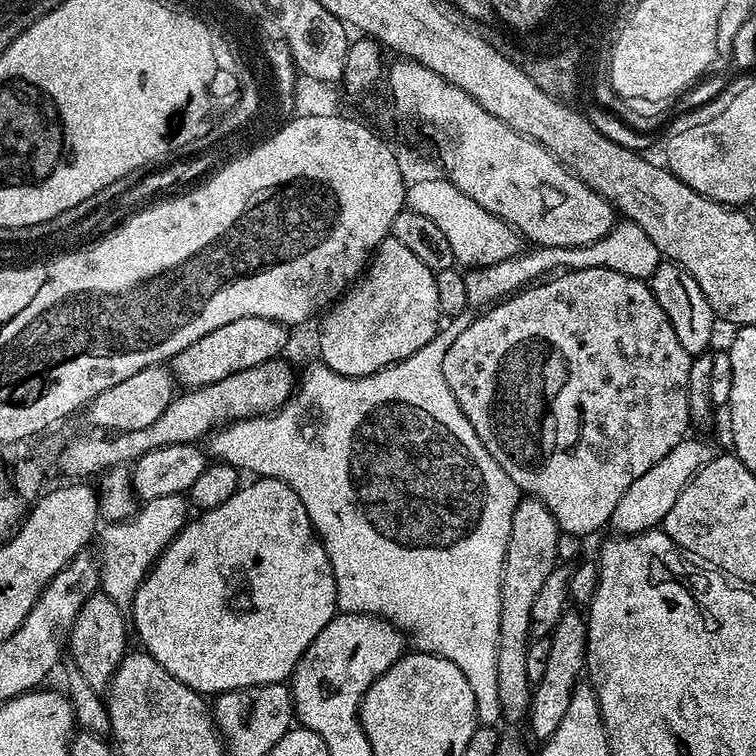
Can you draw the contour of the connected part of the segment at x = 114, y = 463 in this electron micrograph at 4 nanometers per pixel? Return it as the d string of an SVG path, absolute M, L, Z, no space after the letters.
M277 358L262 362L258 366L250 366L250 370L238 370L238 374L222 378L222 382L184 390L181 393L181 396L179 393L172 399L170 406L166 406L162 418L150 422L150 426L115 434L74 437L60 452L60 468L68 475L65 477L94 478L107 472L109 468L131 465L150 450L175 444L195 444L226 424L276 412L294 395L294 376L292 380L292 368L284 358Z

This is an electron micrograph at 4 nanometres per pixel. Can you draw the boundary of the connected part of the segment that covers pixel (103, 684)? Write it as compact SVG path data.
M97 590L84 603L82 610L78 610L76 621L72 623L72 631L66 637L66 648L67 651L72 651L71 663L82 672L82 677L86 678L86 682L99 694L107 693L108 685L111 684L118 666L124 661L124 657L129 651L128 632L130 636L130 624L126 619L125 609L119 608L114 602L110 602L110 598L104 592Z

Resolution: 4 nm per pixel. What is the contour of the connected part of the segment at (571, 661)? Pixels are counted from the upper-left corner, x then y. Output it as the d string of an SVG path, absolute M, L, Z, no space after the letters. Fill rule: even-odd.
M566 610L550 637L550 658L546 658L546 670L542 678L535 681L532 690L532 701L528 707L526 725L532 736L539 742L547 742L558 730L562 718L566 718L566 710L570 706L570 698L581 683L586 672L588 655L588 621L573 610Z

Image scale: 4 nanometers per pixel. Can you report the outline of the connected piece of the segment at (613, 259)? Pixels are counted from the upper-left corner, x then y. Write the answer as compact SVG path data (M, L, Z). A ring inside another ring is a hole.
M621 219L612 225L598 242L590 242L581 248L563 248L562 246L529 247L517 256L506 258L502 262L487 264L481 268L468 268L464 272L466 282L466 302L469 309L484 310L489 306L537 283L561 270L574 268L605 268L630 278L651 281L652 276L662 263L658 246L646 235L646 230L632 220Z

